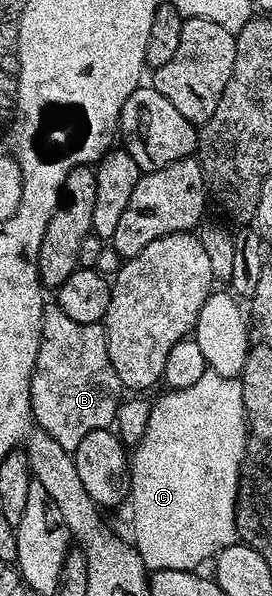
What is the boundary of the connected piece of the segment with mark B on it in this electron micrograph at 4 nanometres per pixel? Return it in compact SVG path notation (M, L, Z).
M57 304L47 305L42 312L42 339L30 381L30 411L34 413L36 425L48 432L60 448L73 452L88 432L115 425L123 401L124 387L108 360L105 325L102 322L76 324L76 320L64 316Z

